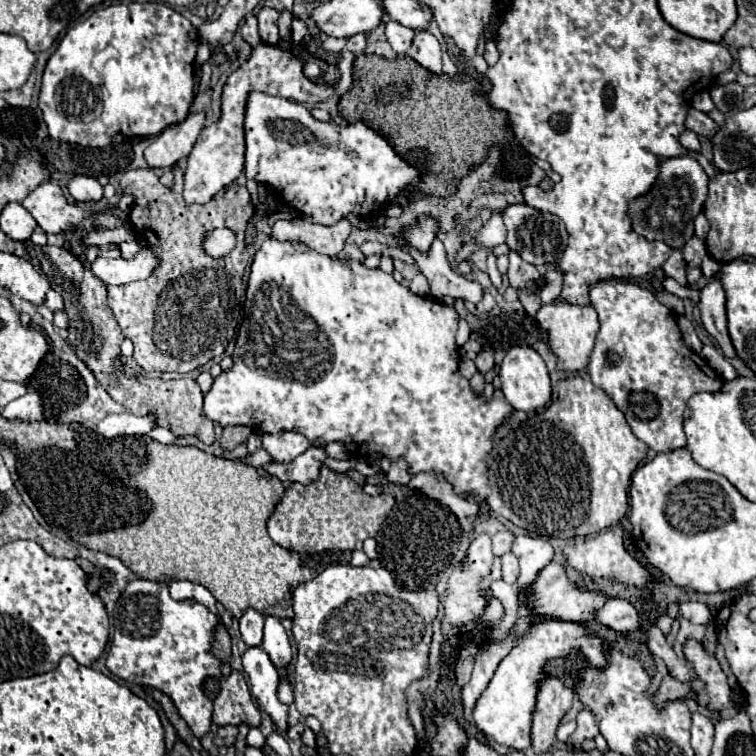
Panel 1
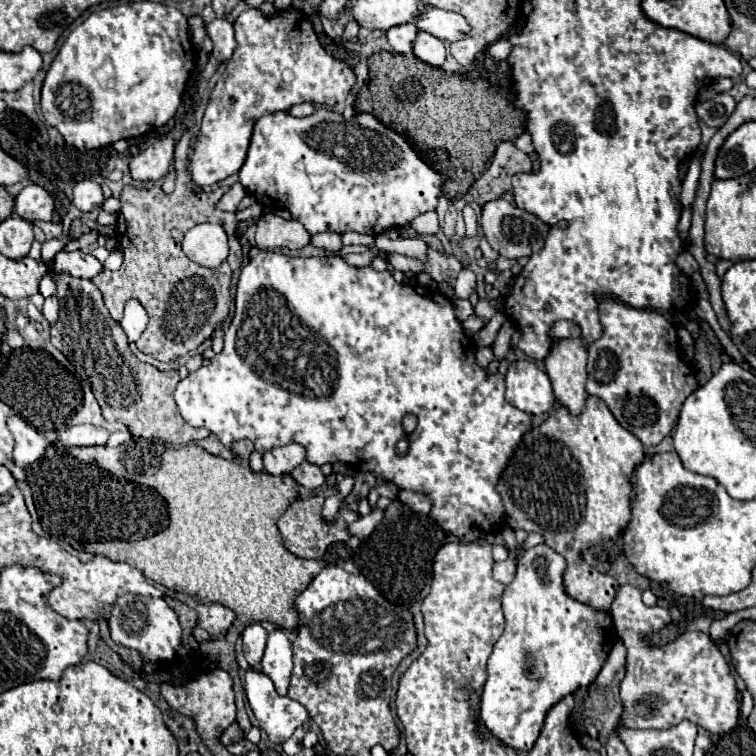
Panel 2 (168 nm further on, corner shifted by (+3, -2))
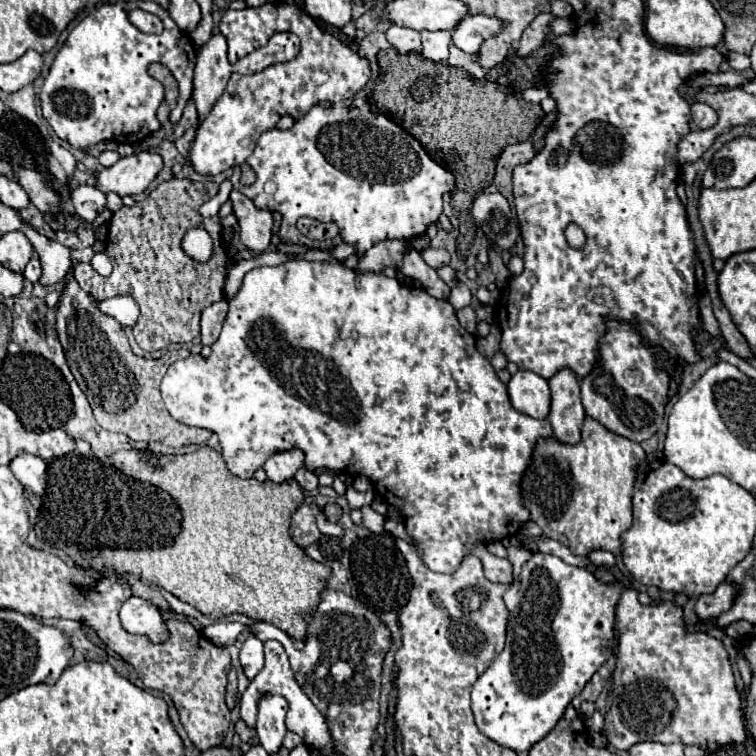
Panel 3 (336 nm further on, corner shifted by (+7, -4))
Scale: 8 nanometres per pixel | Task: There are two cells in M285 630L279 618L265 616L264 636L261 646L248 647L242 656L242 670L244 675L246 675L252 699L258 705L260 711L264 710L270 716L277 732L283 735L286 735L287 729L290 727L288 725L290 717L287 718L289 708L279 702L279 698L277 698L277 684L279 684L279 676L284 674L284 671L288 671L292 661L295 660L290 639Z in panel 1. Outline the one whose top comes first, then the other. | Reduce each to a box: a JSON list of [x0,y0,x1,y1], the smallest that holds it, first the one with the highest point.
[[261,616,294,671],[242,646,289,735]]

